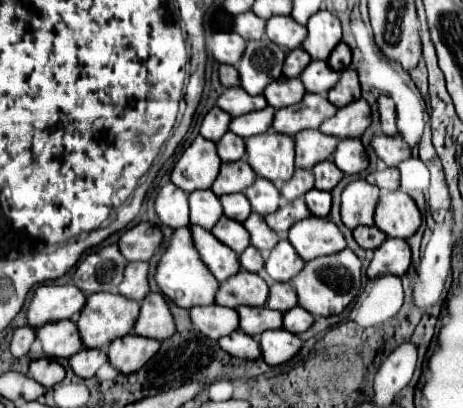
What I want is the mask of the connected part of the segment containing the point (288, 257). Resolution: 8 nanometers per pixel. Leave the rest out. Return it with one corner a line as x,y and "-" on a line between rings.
281,239
265,261
265,273
273,281
289,281
295,273
299,273
303,269
303,265
305,265
305,261
297,255
297,251
289,243
289,239

